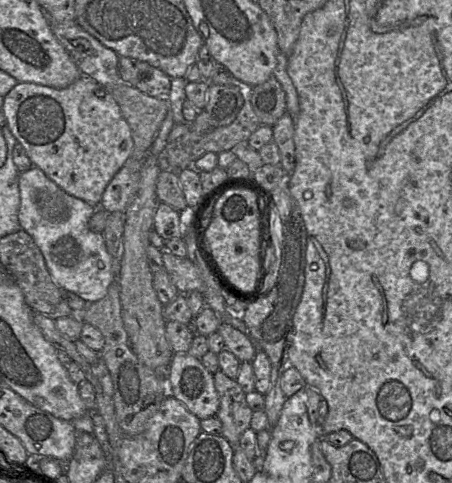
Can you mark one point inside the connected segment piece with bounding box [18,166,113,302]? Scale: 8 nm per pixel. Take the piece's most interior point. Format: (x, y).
(77, 259)

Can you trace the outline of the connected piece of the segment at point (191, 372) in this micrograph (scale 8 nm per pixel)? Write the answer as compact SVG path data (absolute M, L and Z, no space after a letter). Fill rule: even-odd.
M174 354L170 363L168 391L198 419L216 416L219 396L214 385L214 374L191 354Z

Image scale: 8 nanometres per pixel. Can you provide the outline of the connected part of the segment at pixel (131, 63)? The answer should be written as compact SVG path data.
M119 57L118 72L121 82L137 88L148 96L165 98L170 92L171 78L146 62Z

